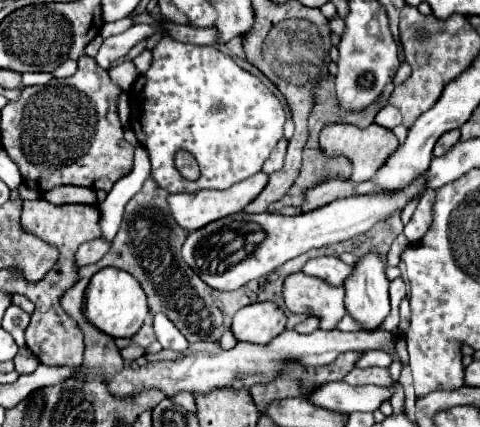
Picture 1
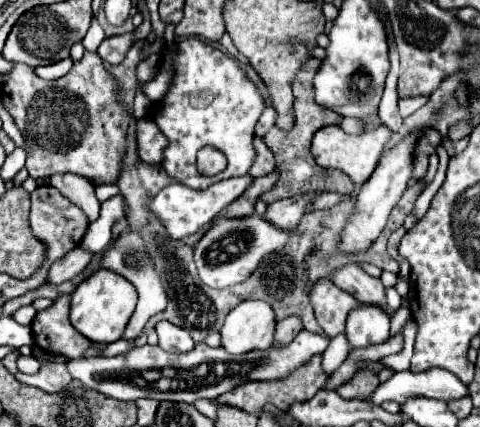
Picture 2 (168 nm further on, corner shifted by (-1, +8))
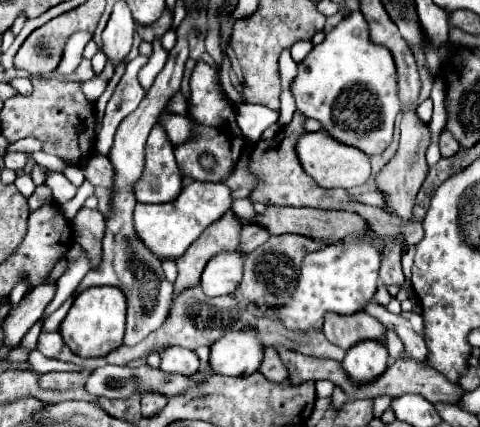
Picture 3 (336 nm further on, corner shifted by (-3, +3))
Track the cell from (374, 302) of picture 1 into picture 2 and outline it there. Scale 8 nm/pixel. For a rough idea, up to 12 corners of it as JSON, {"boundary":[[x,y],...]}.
{"boundary":[[378,306],[350,312],[350,350],[390,338],[390,316]]}

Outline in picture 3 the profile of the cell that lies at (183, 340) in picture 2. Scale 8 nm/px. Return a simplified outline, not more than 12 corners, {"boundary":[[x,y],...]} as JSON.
{"boundary":[[168,345],[160,367],[166,373],[192,375],[200,359],[192,349]]}

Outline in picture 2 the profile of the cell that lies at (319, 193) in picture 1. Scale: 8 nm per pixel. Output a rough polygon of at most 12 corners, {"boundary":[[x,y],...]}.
{"boundary":[[318,194],[272,202],[262,218],[292,230]]}

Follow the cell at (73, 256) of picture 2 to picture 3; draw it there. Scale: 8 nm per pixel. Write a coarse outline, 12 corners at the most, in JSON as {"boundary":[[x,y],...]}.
{"boundary":[[44,281],[2,321],[4,345],[16,347],[56,295]]}

